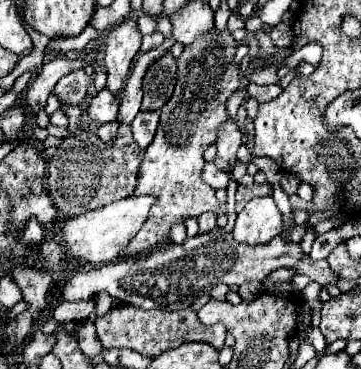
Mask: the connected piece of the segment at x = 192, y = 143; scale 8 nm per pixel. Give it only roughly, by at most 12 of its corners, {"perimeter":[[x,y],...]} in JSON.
{"perimeter":[[211,29],[177,57],[173,97],[145,149],[155,195],[125,255],[169,241],[173,223],[225,209],[203,151],[247,89],[239,41]]}

